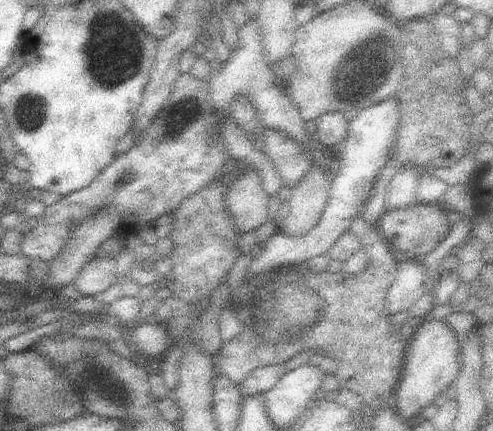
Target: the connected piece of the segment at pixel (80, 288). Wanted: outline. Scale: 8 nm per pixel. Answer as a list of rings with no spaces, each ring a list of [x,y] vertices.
[[[95,256],[86,263],[72,284],[80,295],[97,298],[116,283],[114,265],[114,257]]]

